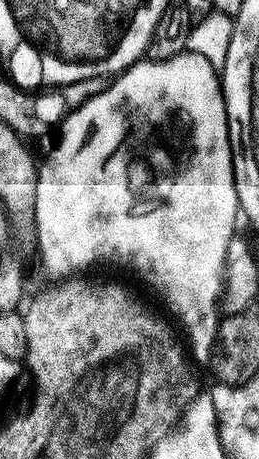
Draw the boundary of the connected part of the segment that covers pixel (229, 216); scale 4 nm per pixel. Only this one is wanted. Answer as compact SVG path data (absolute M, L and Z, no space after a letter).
M191 53L175 55L169 59L137 61L127 71L117 74L111 80L108 91L98 93L94 98L87 99L81 107L69 110L58 130L60 140L49 153L48 160L39 164L36 177L36 240L39 258L44 258L45 265L52 271L84 267L87 263L98 262L99 259L117 259L120 263L129 263L136 267L141 277L164 298L169 313L173 315L171 318L179 324L182 331L184 326L183 334L190 344L191 354L197 360L207 360L216 346L216 306L222 290L224 258L230 241L234 238L235 231L232 230L236 227L236 215L238 216L236 182L232 176L232 143L228 140L228 114L224 104L222 79L217 68L212 67L206 57Z

